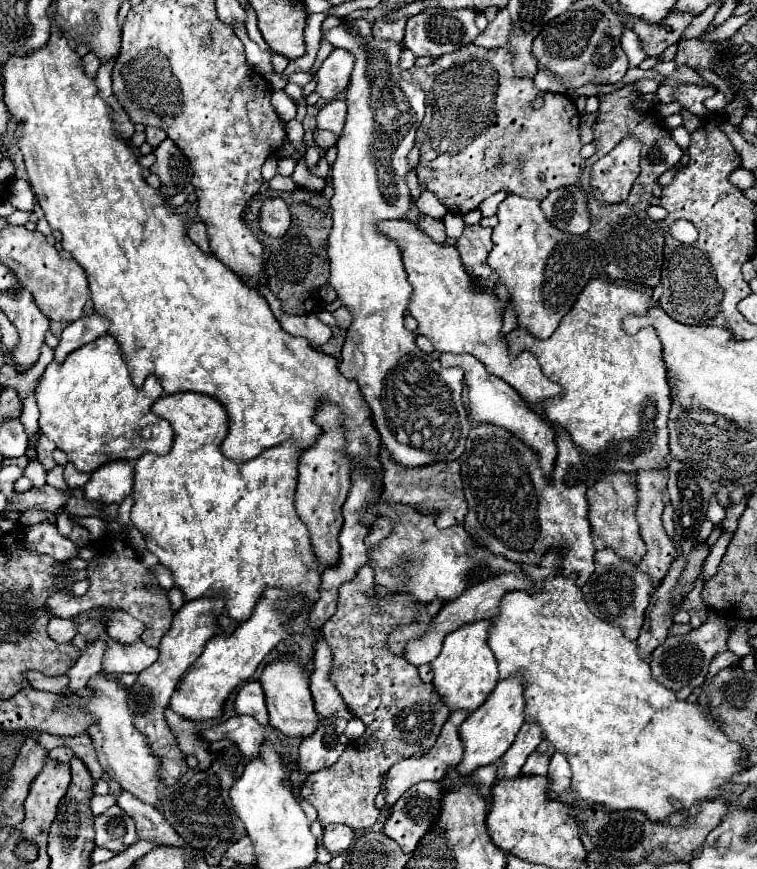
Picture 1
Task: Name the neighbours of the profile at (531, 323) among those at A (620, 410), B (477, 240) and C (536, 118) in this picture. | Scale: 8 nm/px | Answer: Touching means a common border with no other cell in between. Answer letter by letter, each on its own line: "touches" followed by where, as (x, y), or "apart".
A: touches (559, 321)
B: touches (489, 253)
C: touches (523, 196)

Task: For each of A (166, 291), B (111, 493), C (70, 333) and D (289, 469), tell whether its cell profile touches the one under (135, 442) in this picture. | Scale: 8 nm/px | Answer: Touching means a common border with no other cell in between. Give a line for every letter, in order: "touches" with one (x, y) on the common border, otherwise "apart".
A: touches (129, 371)
B: touches (111, 461)
C: touches (78, 348)
D: touches (167, 422)

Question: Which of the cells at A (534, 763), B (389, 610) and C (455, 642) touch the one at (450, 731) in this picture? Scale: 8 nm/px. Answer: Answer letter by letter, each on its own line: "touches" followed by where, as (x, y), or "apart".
A: apart
B: touches (426, 752)
C: touches (461, 709)

